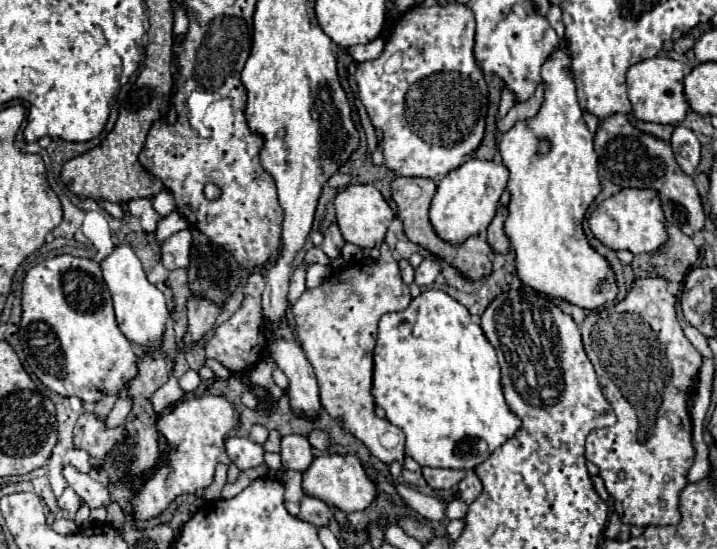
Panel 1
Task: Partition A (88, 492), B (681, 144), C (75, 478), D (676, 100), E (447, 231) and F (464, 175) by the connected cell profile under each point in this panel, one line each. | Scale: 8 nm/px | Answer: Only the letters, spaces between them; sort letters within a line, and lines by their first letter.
A C
B
D
E F

